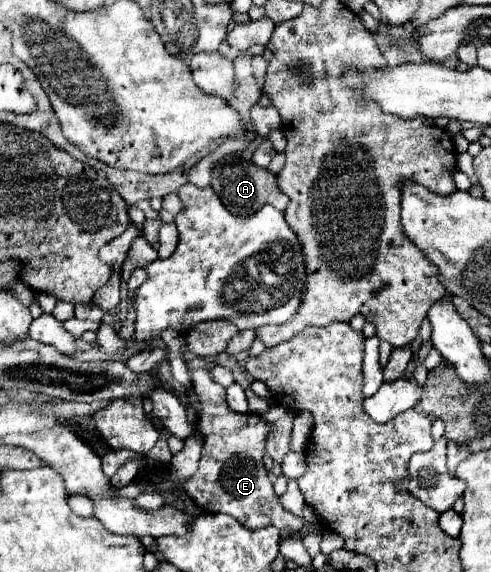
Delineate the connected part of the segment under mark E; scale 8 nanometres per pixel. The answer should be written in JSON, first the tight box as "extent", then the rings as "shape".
{"extent":[187,368,307,534],"shape":[[[189,368],[189,378],[201,402],[201,432],[207,436],[201,454],[201,482],[193,482],[193,490],[187,490],[189,498],[193,498],[203,512],[229,514],[241,526],[251,530],[275,526],[289,534],[303,532],[307,526],[305,518],[287,512],[279,504],[279,498],[273,492],[273,482],[263,468],[261,454],[269,434],[265,418],[233,412],[227,406],[225,388],[211,380],[209,370]]]}

